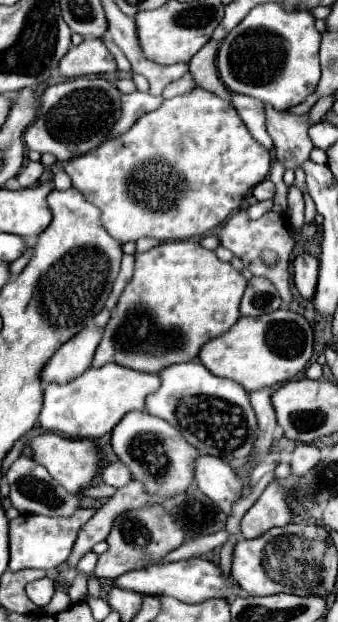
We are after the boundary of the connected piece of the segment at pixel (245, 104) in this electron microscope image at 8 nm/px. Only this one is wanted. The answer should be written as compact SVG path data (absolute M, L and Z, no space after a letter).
M231 92L231 104L239 112L239 116L243 118L243 122L247 124L249 132L253 134L253 138L257 142L261 142L267 150L271 150L273 148L273 140L271 140L271 136L267 134L267 128L265 128L263 102L255 100L251 96L243 96L243 94Z

